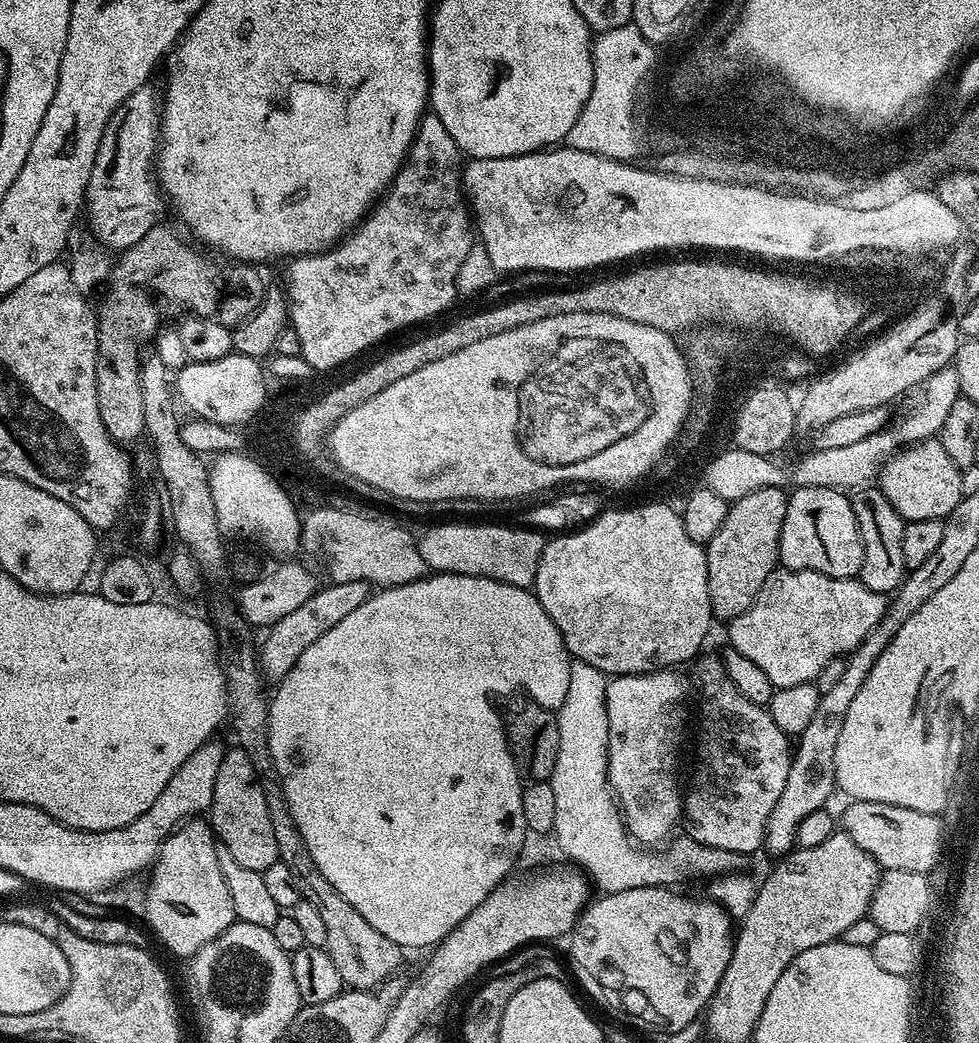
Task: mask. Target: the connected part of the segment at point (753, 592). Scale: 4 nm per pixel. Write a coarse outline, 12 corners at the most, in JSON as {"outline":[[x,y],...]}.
{"outline":[[789,493],[729,503],[706,545],[717,621],[746,614],[780,564]]}

